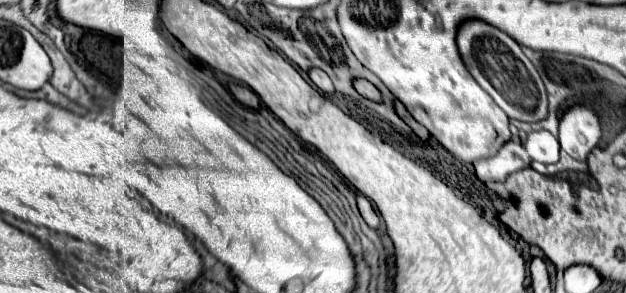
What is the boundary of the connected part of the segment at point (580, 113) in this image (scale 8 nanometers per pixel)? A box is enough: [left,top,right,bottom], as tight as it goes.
[558,106,602,160]

